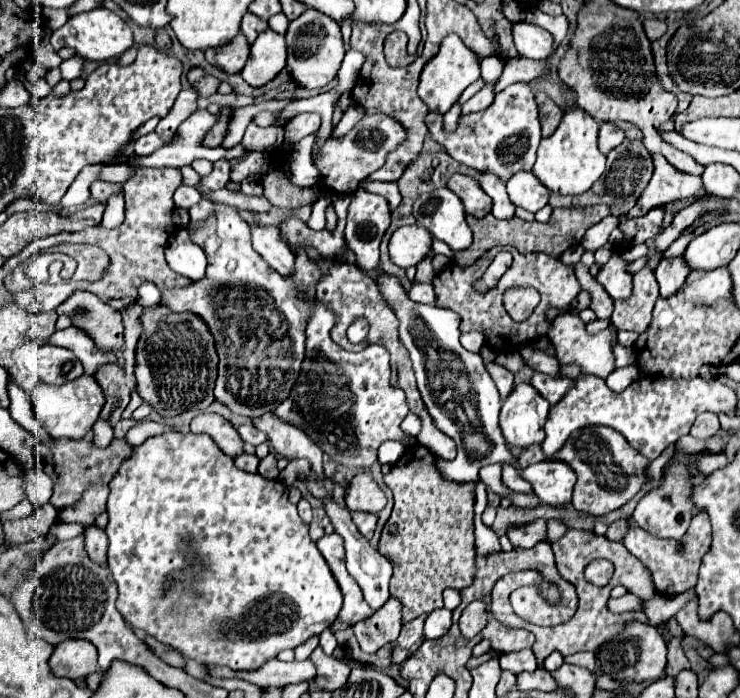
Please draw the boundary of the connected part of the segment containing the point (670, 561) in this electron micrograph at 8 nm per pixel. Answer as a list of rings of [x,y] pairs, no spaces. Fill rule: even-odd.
[[[699,513],[691,521],[687,533],[681,537],[681,541],[659,539],[659,537],[653,537],[651,533],[647,533],[639,527],[631,527],[631,531],[623,539],[623,545],[649,567],[659,593],[677,595],[677,593],[691,589],[691,585],[697,583],[697,571],[699,571],[699,565],[701,565],[701,557],[711,547],[711,521],[709,521],[707,513]]]

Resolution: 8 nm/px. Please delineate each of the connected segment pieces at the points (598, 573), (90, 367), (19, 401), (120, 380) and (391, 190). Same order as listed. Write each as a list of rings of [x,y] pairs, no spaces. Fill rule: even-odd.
[[[593,559],[585,567],[585,579],[593,585],[607,585],[611,581],[611,561],[607,559]]]
[[[67,327],[63,331],[55,331],[49,341],[49,345],[59,345],[65,349],[71,349],[75,353],[75,357],[83,363],[85,373],[87,375],[95,375],[99,365],[107,363],[107,361],[115,361],[115,355],[105,355],[101,349],[95,347],[95,343],[85,335],[85,331],[77,329],[77,327]]]
[[[9,383],[9,385],[7,385],[7,391],[9,391],[11,403],[9,408],[11,417],[15,419],[15,421],[19,421],[19,425],[23,425],[25,429],[29,429],[37,439],[41,439],[41,437],[45,435],[45,429],[35,421],[33,411],[31,411],[31,407],[29,407],[29,397],[27,397],[27,393],[25,393],[19,385],[15,385],[15,383]]]
[[[119,363],[103,365],[103,369],[99,369],[95,379],[105,395],[105,407],[101,411],[101,419],[105,419],[107,423],[111,423],[111,427],[115,427],[121,421],[121,415],[131,399],[131,389],[125,385],[125,371]]]
[[[367,183],[365,185],[365,191],[371,191],[371,193],[377,193],[381,197],[385,197],[389,201],[389,207],[391,209],[397,209],[399,207],[399,201],[401,201],[401,193],[397,189],[397,183]]]

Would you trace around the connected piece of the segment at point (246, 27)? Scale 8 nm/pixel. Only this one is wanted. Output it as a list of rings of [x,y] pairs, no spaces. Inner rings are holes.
[[[245,13],[245,15],[243,15],[241,31],[245,33],[245,37],[247,37],[247,41],[249,41],[249,43],[253,43],[253,41],[257,39],[257,35],[259,35],[261,31],[265,31],[267,27],[269,27],[269,25],[267,25],[267,21],[263,21],[263,19],[255,17],[253,13]]]

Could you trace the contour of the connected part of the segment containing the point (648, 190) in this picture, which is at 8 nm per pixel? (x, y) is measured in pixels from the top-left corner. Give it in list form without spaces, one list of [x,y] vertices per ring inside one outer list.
[[[653,155],[655,159],[655,173],[641,193],[637,205],[627,213],[627,217],[645,215],[651,207],[667,205],[675,199],[687,199],[703,191],[703,181],[697,175],[681,173],[663,155]]]

